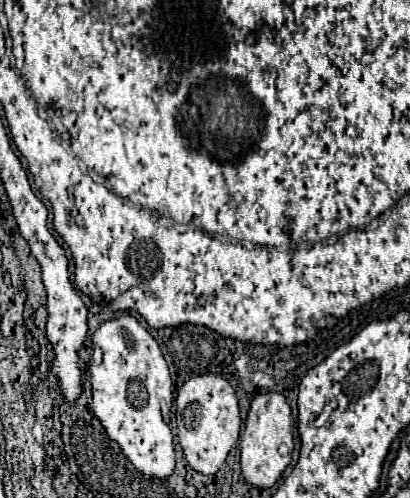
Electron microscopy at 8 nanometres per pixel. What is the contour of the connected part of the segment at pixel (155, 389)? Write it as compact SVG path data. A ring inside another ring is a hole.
M129 314L103 322L93 334L93 344L103 350L101 364L89 366L93 414L103 424L107 436L119 444L141 474L167 480L175 470L173 434L167 424L167 410L173 402L173 382L159 344L145 326Z

